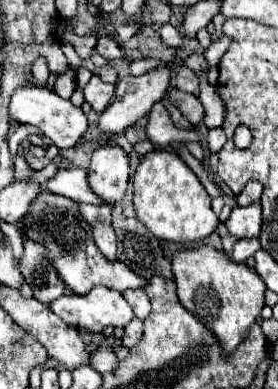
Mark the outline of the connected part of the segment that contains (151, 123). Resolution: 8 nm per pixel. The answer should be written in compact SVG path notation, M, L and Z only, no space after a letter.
M156 102L148 114L148 124L146 124L146 134L150 138L150 142L160 144L160 146L168 146L172 142L196 142L198 134L194 130L176 130L176 126L172 126L168 110L164 108L162 102Z

